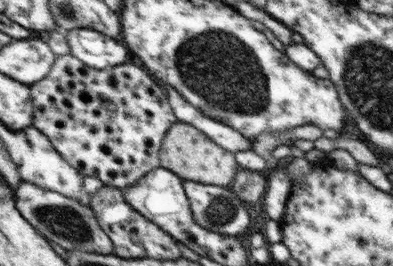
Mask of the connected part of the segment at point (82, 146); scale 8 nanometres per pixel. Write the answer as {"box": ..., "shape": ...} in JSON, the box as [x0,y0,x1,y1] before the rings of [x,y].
{"box":[30,57,178,188],"shape":[[[56,57],[55,66],[47,78],[30,85],[36,117],[32,126],[52,141],[55,148],[83,175],[97,177],[105,186],[128,188],[145,174],[160,166],[159,156],[165,133],[178,119],[171,109],[167,90],[159,81],[137,65],[121,65],[97,69],[83,64],[77,57]]]}

